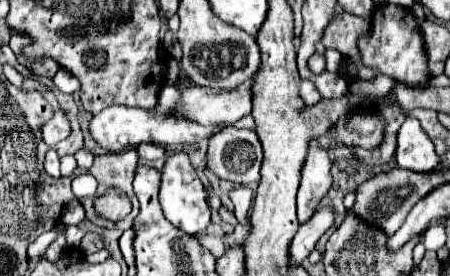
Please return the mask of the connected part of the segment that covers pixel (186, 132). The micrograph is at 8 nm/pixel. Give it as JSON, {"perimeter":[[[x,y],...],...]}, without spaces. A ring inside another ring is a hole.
{"perimeter":[[[163,86],[159,94],[159,102],[153,110],[135,110],[127,106],[109,106],[95,114],[89,122],[89,132],[99,148],[105,152],[123,152],[129,148],[137,148],[143,142],[163,144],[163,146],[179,146],[179,144],[195,144],[197,140],[209,138],[213,126],[195,126],[195,122],[183,122],[183,118],[171,118],[171,106],[179,102],[179,90],[175,86]],[[159,110],[167,110],[167,118],[159,116]]]}

